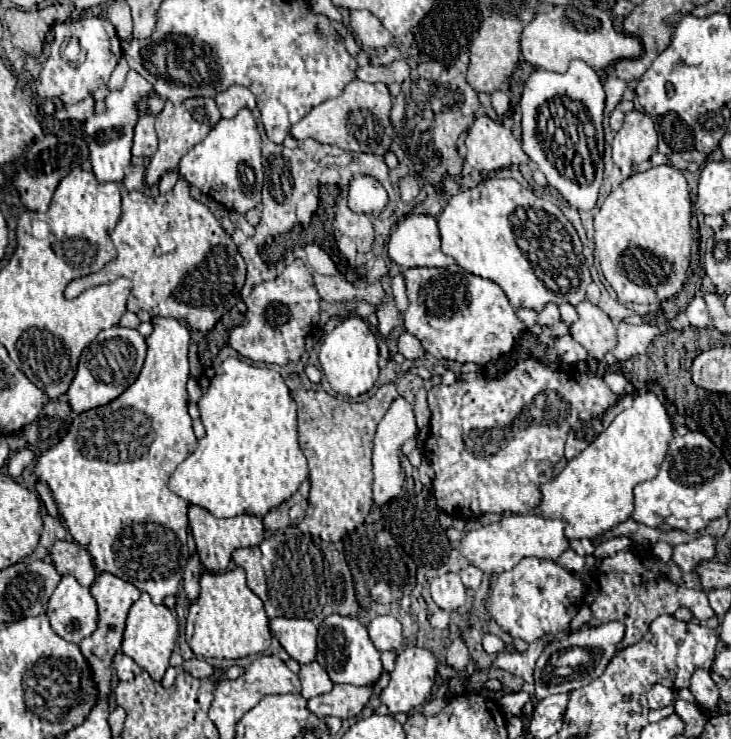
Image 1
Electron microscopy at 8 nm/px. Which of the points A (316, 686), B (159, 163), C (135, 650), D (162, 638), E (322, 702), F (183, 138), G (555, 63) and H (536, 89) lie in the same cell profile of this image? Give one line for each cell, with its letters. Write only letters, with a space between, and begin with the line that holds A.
A
B F
C D
E
G
H

